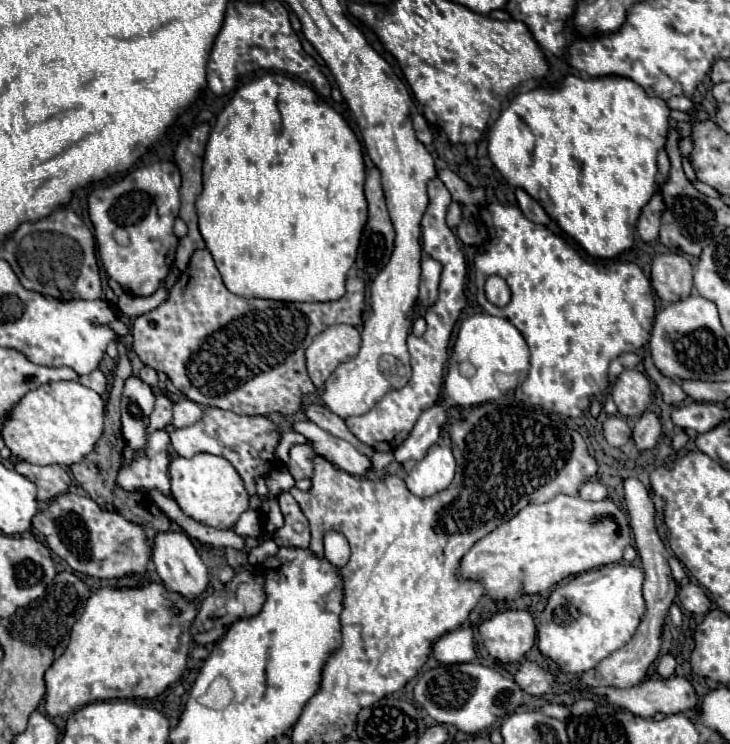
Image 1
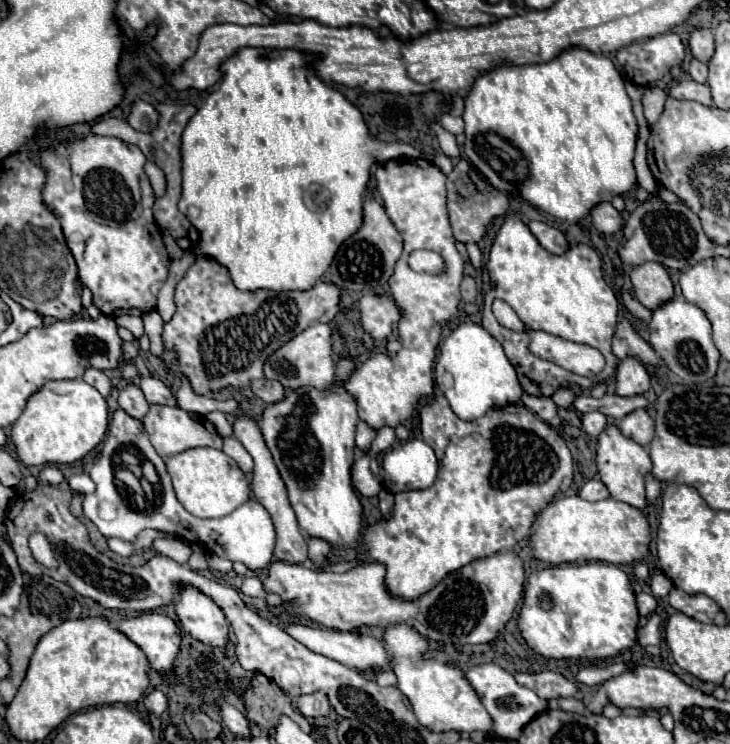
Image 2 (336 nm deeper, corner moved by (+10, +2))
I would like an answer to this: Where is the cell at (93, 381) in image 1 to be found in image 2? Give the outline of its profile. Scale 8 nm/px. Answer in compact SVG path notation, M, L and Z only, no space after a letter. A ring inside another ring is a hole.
M86 368L84 370L84 382L88 382L90 386L94 386L102 396L108 396L110 394L110 378L102 372L102 370L96 370L96 368Z

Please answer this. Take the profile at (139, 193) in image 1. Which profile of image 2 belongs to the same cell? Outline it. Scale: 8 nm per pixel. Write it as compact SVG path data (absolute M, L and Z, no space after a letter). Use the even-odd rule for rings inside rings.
M92 134L86 136L86 140L68 142L60 144L60 148L56 150L46 150L40 154L40 158L48 178L44 188L44 202L56 214L64 228L68 248L72 250L78 264L80 282L92 290L94 304L102 310L102 314L112 318L118 318L122 314L142 316L148 310L154 310L158 290L168 278L170 256L152 218L154 194L144 172L146 156L142 154L142 150L136 146L128 146L118 138Z

